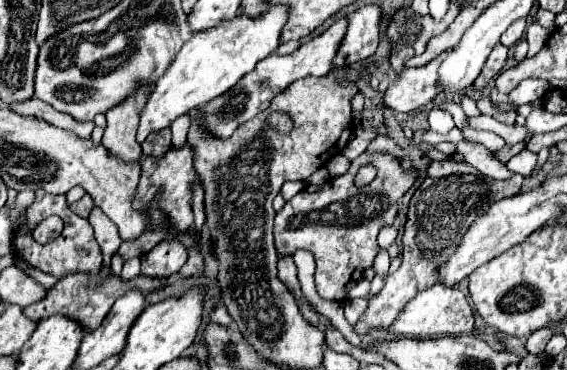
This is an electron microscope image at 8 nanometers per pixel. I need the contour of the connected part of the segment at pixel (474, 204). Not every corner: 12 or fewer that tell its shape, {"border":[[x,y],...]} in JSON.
{"border":[[433,161],[415,191],[403,263],[357,335],[387,329],[451,257],[471,221],[521,191],[469,163]]}

